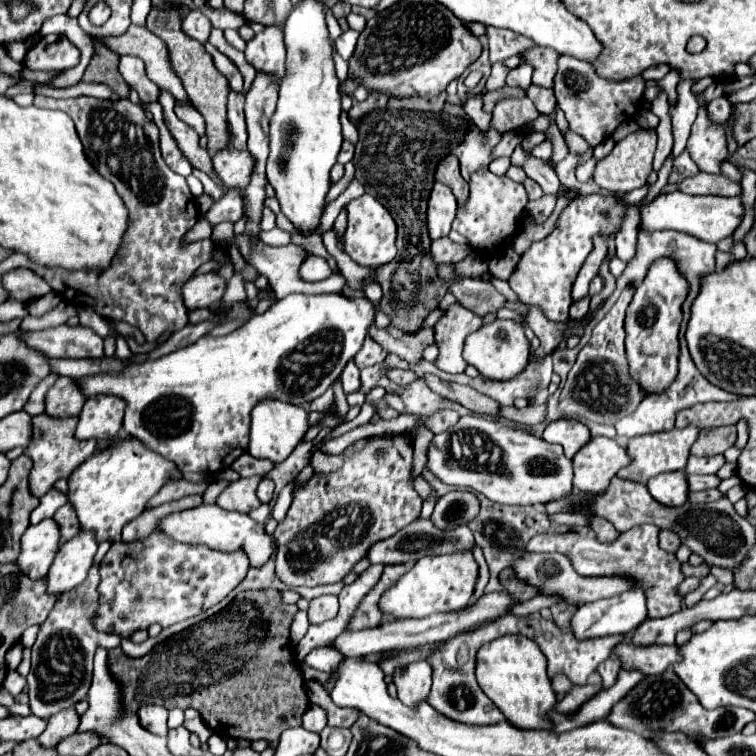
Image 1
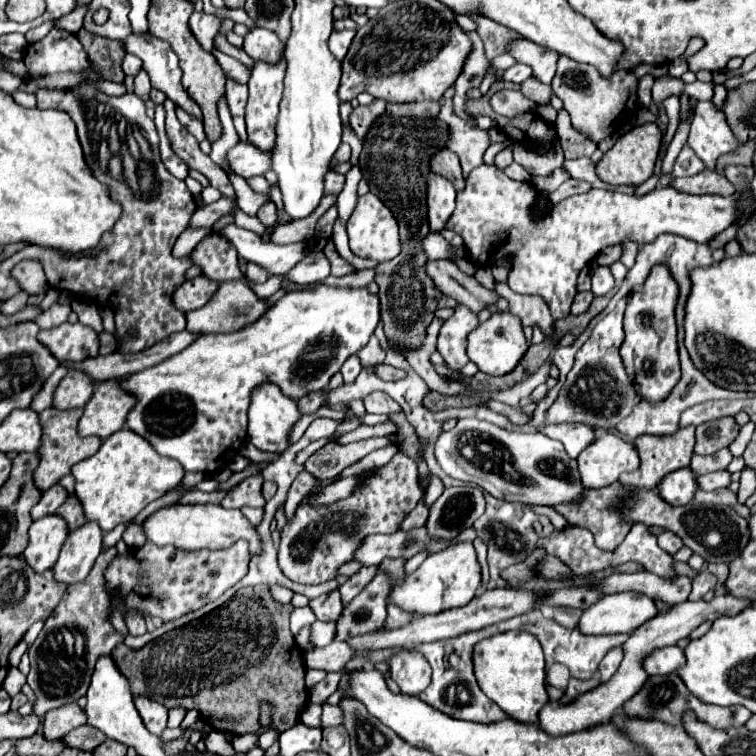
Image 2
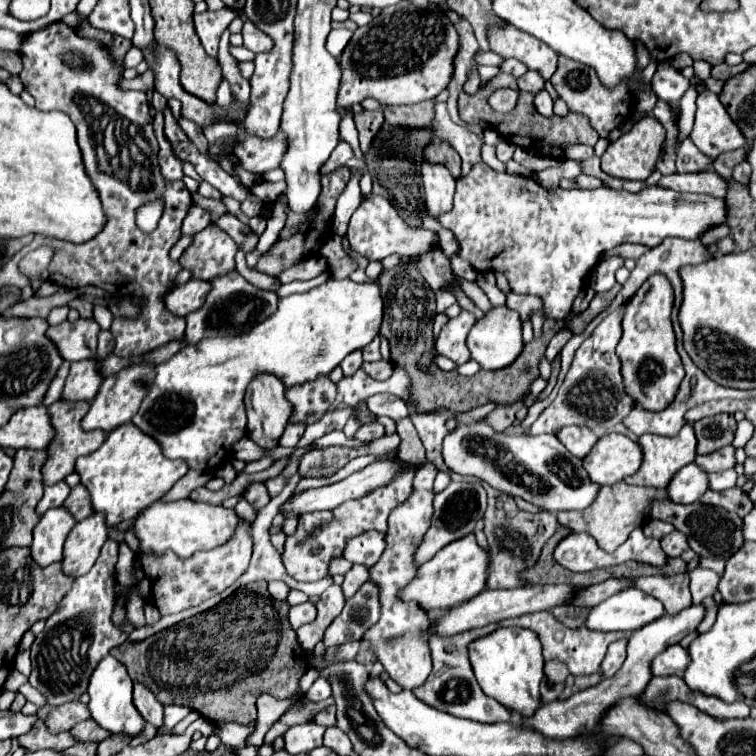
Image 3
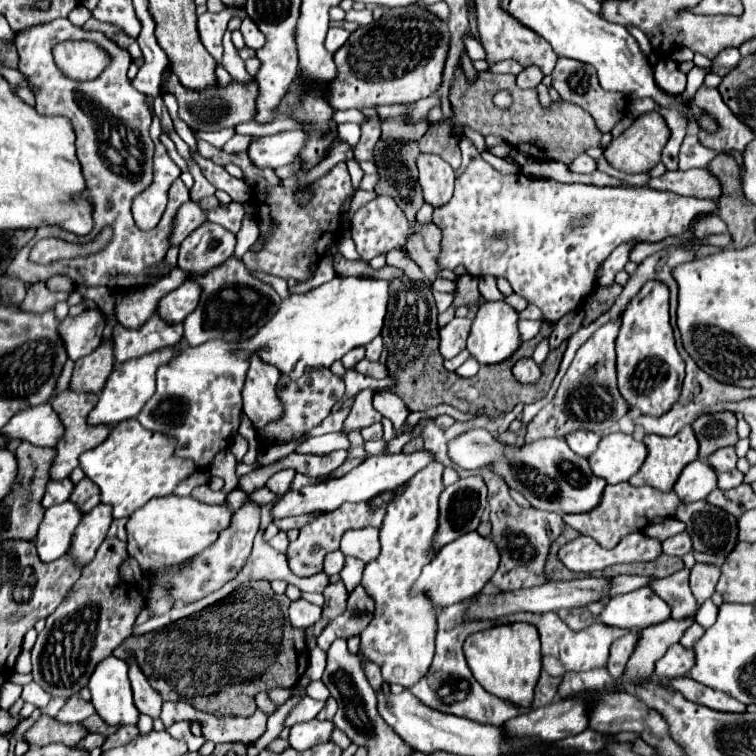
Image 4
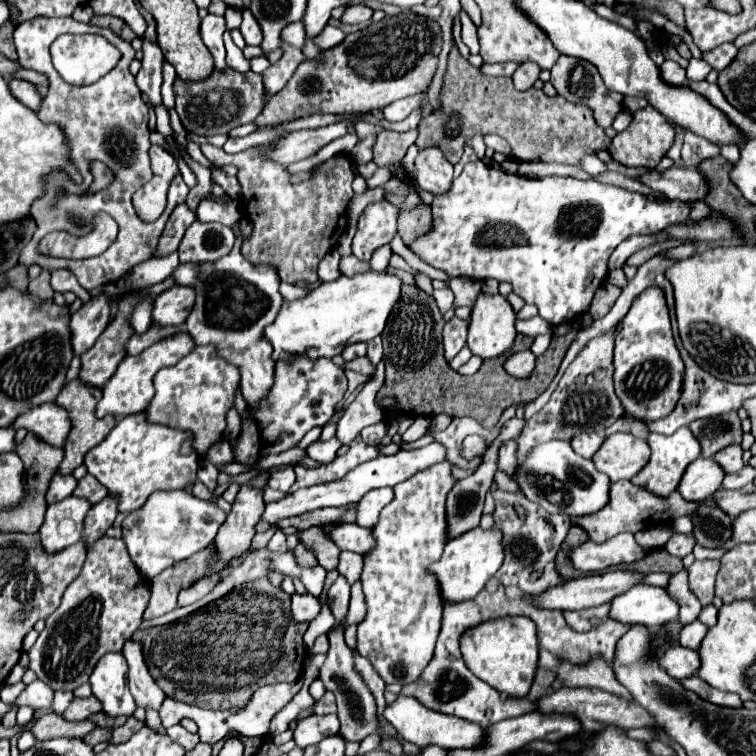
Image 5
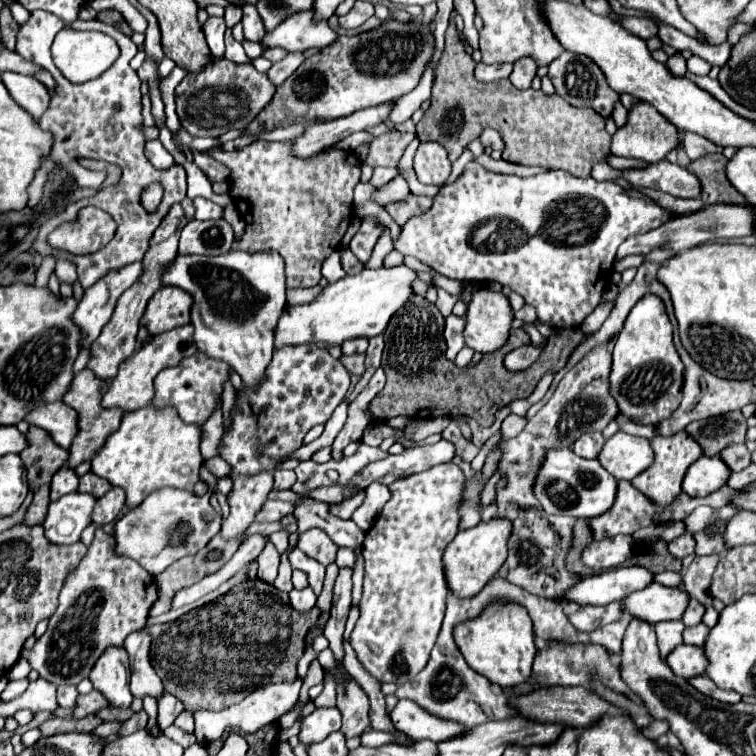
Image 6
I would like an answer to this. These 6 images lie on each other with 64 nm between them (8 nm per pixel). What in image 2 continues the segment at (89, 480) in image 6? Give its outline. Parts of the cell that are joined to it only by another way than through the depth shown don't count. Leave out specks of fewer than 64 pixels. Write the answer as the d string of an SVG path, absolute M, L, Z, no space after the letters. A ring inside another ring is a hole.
M68 496L68 500L56 510L56 514L66 520L70 532L74 532L74 530L80 528L82 524L86 524L86 518L84 518L84 514L82 514L82 506L80 506L80 502L78 502L74 496Z

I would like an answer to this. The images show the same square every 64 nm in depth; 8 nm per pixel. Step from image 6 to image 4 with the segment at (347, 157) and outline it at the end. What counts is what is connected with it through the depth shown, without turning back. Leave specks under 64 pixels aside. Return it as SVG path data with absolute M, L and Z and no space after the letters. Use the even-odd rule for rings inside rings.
M200 140L200 154L206 156L208 160L212 160L214 164L230 164L232 162L244 170L244 174L246 174L244 182L254 192L252 198L256 202L256 220L260 222L262 234L268 232L272 220L278 220L278 228L272 234L272 238L266 242L266 246L258 254L254 254L250 250L244 254L246 268L248 270L262 270L262 272L268 272L272 276L280 276L284 280L288 280L288 278L296 278L296 280L312 278L308 268L310 268L310 264L318 262L320 256L324 254L324 250L328 248L328 244L338 238L338 234L340 234L340 224L338 224L340 206L352 194L352 182L350 182L350 174L348 174L346 164L342 162L342 164L334 166L326 176L322 176L314 184L314 196L306 206L296 206L294 192L286 190L278 184L274 170L252 166L246 152L234 154L234 160L226 160L226 154L222 150ZM332 222L334 222L334 230L332 230Z

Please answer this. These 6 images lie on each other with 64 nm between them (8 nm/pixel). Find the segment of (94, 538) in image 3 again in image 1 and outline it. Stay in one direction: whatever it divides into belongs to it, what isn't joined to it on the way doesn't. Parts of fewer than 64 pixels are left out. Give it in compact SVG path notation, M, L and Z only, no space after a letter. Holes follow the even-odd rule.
M82 530L72 540L68 540L58 550L58 554L48 570L48 576L46 576L48 594L60 596L64 592L70 592L72 588L76 588L78 584L82 584L92 566L92 558L94 558L96 550L98 550L98 544L96 544L92 532Z

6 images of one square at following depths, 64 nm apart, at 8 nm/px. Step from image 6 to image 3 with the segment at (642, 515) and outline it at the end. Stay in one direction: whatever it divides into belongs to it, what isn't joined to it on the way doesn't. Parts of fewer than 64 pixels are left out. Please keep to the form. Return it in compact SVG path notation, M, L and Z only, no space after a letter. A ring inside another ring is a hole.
M616 482L612 486L602 486L600 494L596 496L594 504L588 506L584 512L556 512L556 518L562 526L574 532L588 532L594 536L598 546L606 552L614 552L634 528L646 524L646 508L654 498L668 498L666 492L660 488L642 488L642 486L628 486L626 482Z

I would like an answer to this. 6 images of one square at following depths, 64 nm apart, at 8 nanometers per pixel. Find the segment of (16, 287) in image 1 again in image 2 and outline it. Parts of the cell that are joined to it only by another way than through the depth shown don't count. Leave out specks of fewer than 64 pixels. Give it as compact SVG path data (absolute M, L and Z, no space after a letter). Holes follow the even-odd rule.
M24 260L24 262L16 264L12 268L12 278L18 282L20 290L24 290L28 294L38 294L38 292L48 290L46 276L42 272L40 262L36 262L36 260Z

